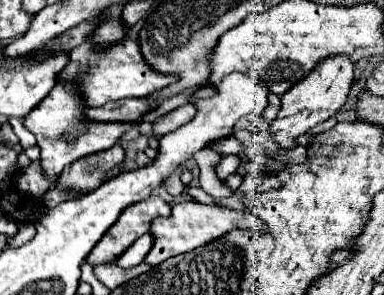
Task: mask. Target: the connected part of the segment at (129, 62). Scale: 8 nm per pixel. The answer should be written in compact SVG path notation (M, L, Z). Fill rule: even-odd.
M86 39L82 45L78 45L70 51L70 63L60 73L60 79L72 79L72 81L80 83L80 91L82 91L88 107L100 107L108 101L126 99L124 95L146 97L146 95L160 91L160 89L168 87L170 83L178 81L176 77L178 75L162 75L162 73L154 71L142 57L140 45L132 39L124 39L116 47L108 47L104 51L96 49L94 43L90 39Z

